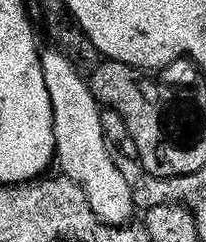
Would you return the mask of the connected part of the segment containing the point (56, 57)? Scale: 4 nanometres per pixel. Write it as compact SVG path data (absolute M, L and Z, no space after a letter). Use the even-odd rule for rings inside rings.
M56 48L47 49L41 55L41 67L43 68L43 80L47 84L47 92L51 96L51 108L53 109L53 131L55 132L55 144L57 152L55 155L56 165L61 165L60 173L64 177L75 180L83 188L87 196L87 204L108 226L128 226L134 221L133 214L137 205L131 192L131 184L125 179L126 171L117 167L109 146L105 143L105 122L101 119L103 107L97 103L91 92L88 81L83 77L82 71L65 54Z

